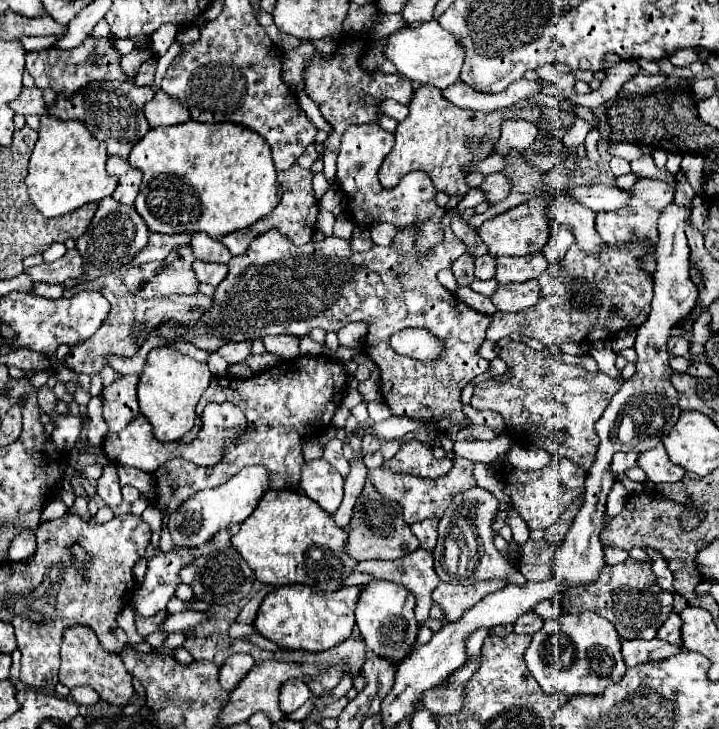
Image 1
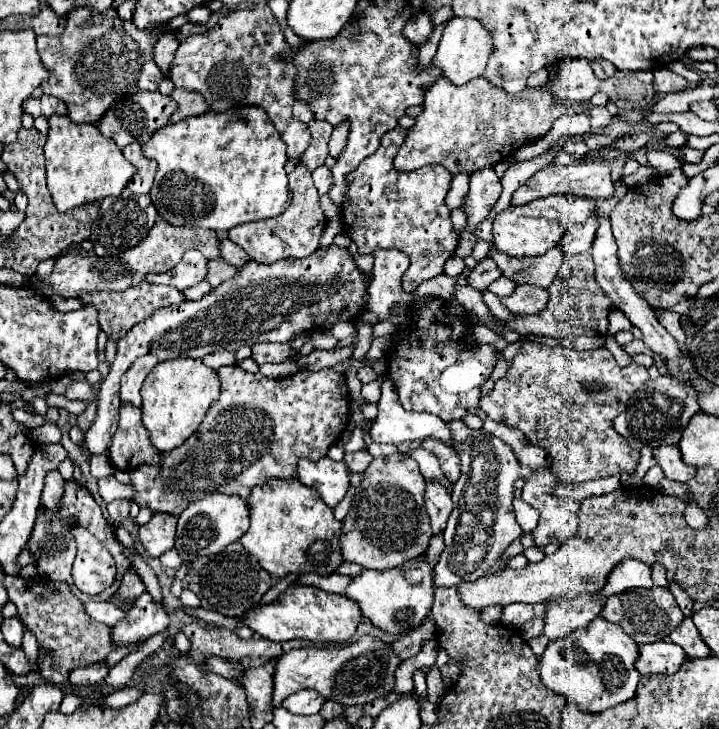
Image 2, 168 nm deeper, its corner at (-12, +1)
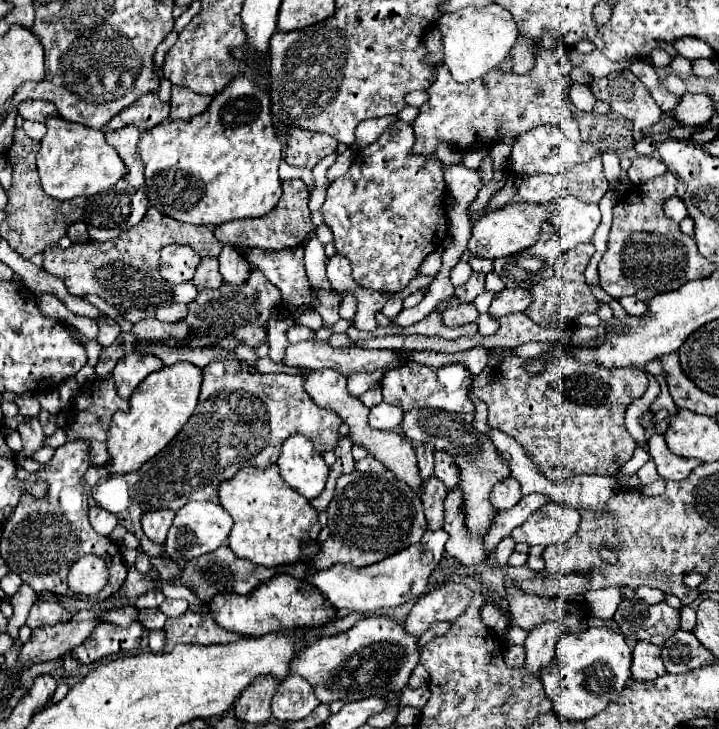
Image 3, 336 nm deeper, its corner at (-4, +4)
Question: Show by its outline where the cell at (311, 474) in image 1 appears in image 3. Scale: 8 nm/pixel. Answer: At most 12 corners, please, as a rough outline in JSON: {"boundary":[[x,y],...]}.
{"boundary":[[288,437],[282,479],[308,501],[326,485],[328,465],[306,437]]}

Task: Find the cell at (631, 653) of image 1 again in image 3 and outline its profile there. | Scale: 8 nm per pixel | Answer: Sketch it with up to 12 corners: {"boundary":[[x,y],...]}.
{"boundary":[[638,641],[630,667],[632,679],[664,675],[658,645]]}

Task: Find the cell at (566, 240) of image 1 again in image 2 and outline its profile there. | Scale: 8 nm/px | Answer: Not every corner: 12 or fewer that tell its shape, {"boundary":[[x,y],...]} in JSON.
{"boundary":[[598,214],[572,224],[560,240],[566,254],[590,250],[596,238]]}

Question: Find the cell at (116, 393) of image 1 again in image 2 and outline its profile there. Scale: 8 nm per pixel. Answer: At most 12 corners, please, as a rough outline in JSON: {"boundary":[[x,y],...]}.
{"boundary":[[156,356],[138,358],[122,376],[120,400],[142,406],[140,388]]}

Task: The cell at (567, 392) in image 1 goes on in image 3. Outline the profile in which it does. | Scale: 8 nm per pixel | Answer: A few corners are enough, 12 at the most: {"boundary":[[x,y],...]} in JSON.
{"boundary":[[508,357],[472,395],[544,477],[612,475],[648,373]]}

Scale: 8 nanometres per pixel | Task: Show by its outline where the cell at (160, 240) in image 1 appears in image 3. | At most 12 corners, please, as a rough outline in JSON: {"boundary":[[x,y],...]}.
{"boundary":[[148,209],[116,241],[44,251],[70,295],[164,305],[160,251],[218,257],[212,229]]}

